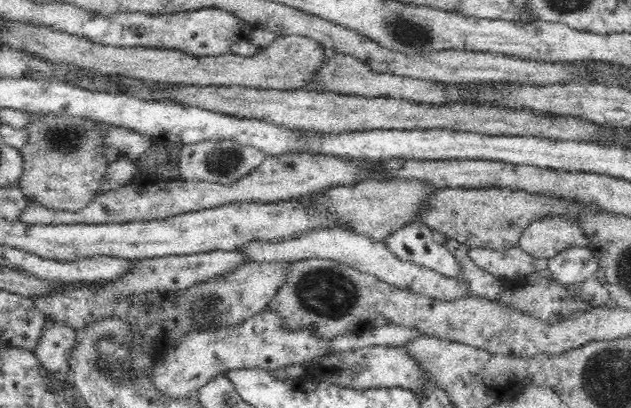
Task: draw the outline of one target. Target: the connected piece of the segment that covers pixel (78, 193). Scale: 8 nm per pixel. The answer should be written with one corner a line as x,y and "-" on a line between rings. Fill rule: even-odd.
28,110
27,115
29,115
27,124
23,126
23,131
27,133
27,142
23,144
23,148
20,148
21,157
23,157
23,174
17,185
28,201
55,212
78,212
86,208
101,192
104,192
103,186
110,163
104,152
109,145
112,145
106,144
104,138
108,135
109,129
113,127
118,129
121,126
107,124
88,116
69,116
68,114
57,116
28,112

